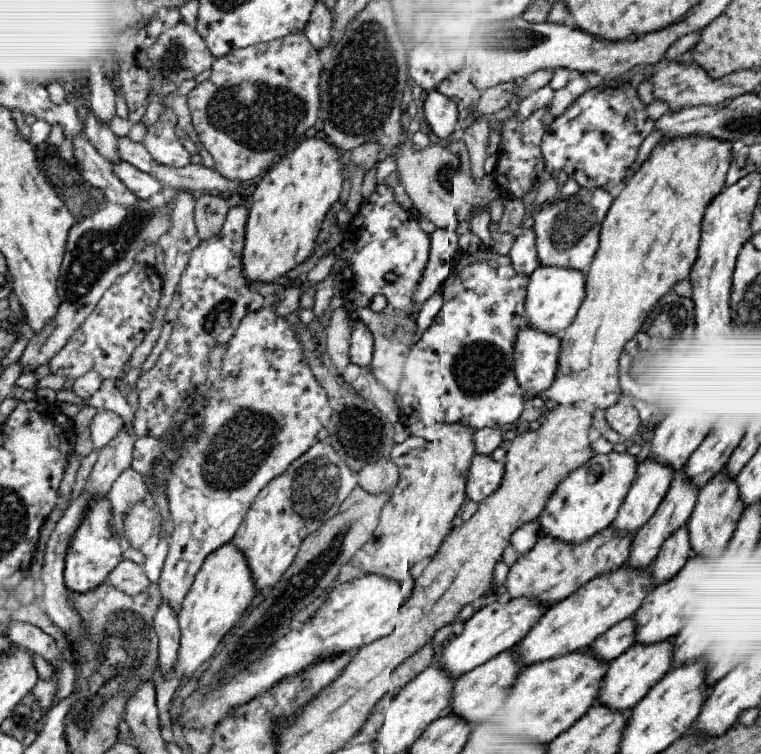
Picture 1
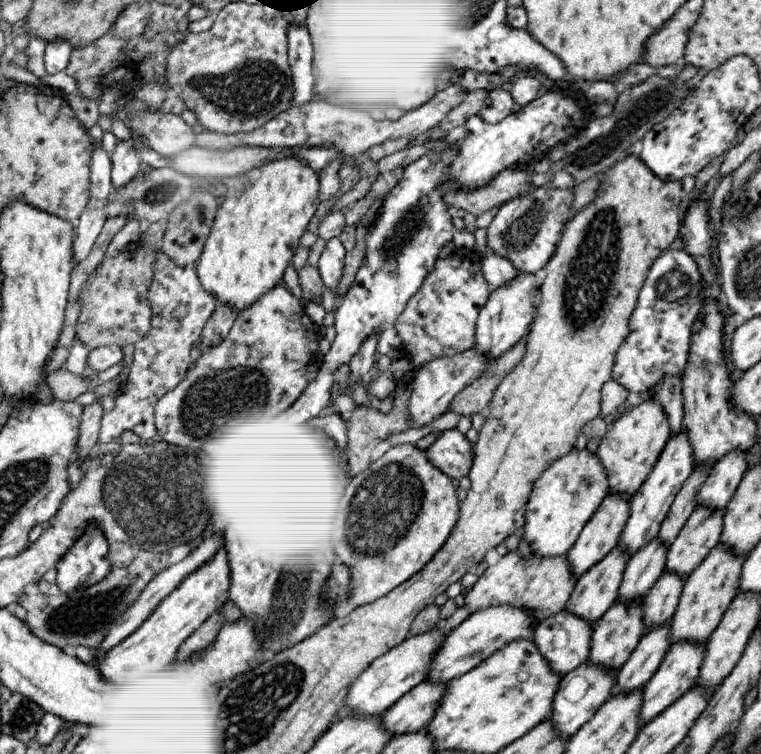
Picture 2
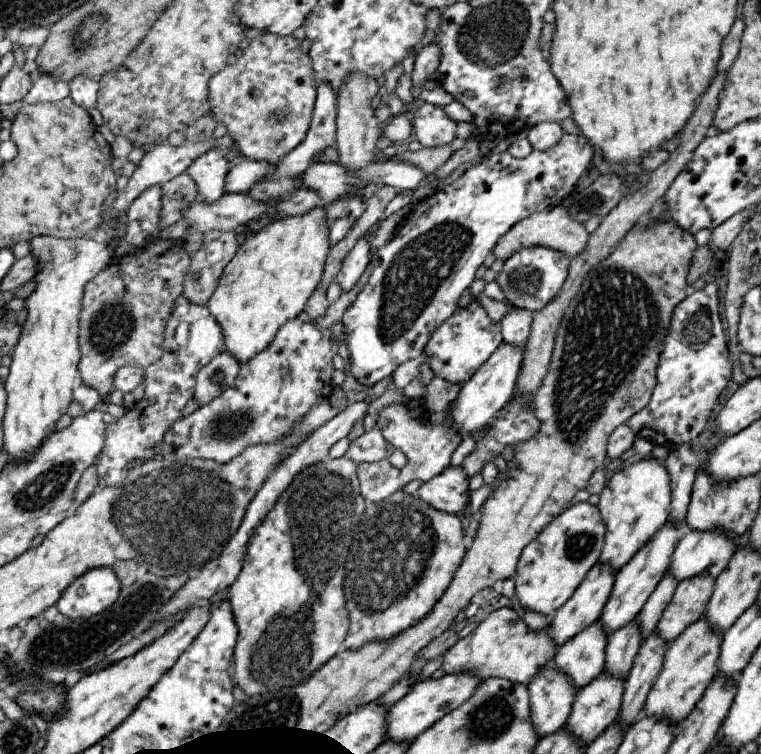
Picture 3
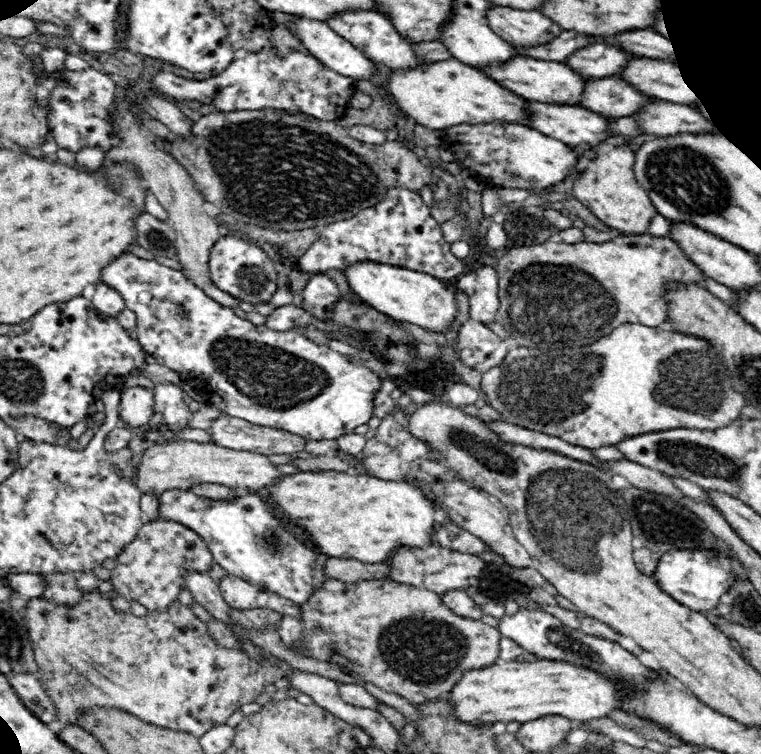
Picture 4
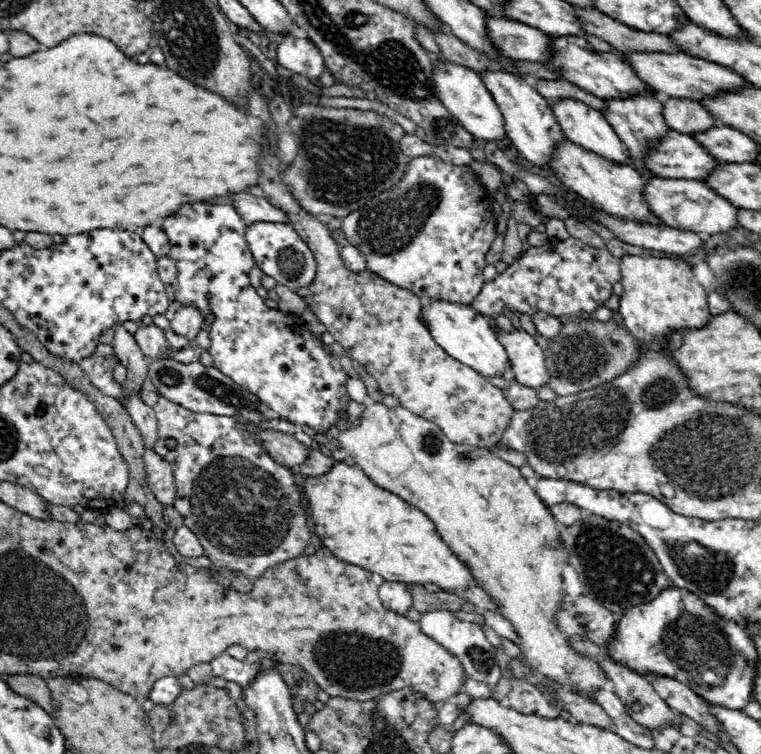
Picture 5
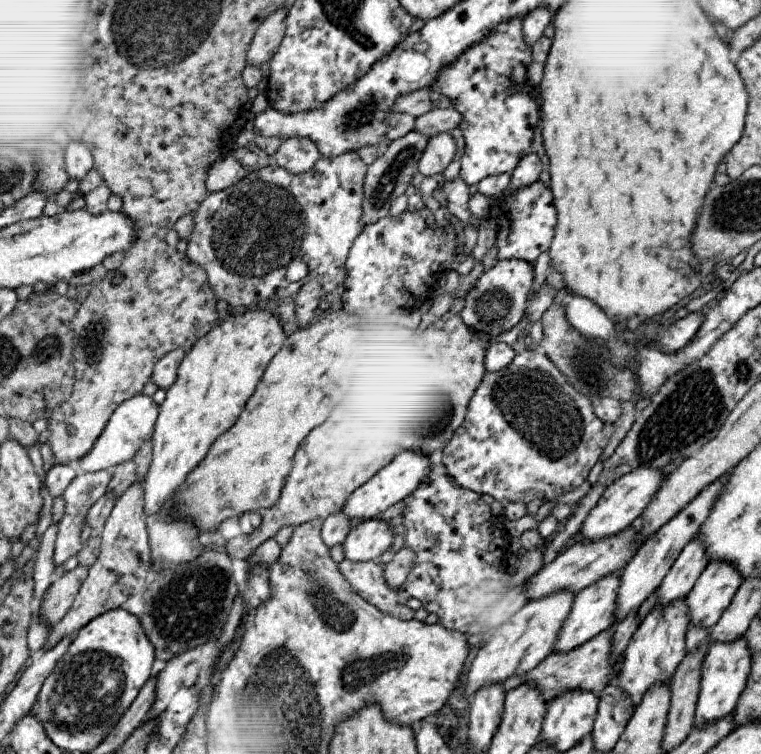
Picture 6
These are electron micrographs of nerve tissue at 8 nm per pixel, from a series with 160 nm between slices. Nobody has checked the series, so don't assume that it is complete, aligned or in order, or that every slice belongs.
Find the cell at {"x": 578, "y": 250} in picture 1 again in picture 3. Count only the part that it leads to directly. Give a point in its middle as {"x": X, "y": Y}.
{"x": 530, "y": 279}

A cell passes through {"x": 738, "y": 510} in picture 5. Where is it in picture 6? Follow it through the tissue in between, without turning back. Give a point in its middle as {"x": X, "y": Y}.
{"x": 315, "y": 652}

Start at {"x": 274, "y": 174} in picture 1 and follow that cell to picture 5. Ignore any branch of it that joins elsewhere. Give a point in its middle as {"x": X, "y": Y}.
{"x": 360, "y": 522}

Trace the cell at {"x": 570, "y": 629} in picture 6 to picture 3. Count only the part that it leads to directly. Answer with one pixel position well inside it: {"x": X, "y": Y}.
{"x": 707, "y": 552}

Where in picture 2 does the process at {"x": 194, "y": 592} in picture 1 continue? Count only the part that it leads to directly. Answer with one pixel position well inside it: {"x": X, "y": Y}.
{"x": 155, "y": 647}

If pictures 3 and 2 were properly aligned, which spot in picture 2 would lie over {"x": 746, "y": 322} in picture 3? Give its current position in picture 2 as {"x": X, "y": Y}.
{"x": 730, "y": 275}

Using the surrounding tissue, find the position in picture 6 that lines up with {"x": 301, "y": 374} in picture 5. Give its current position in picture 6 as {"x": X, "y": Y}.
{"x": 389, "y": 298}

